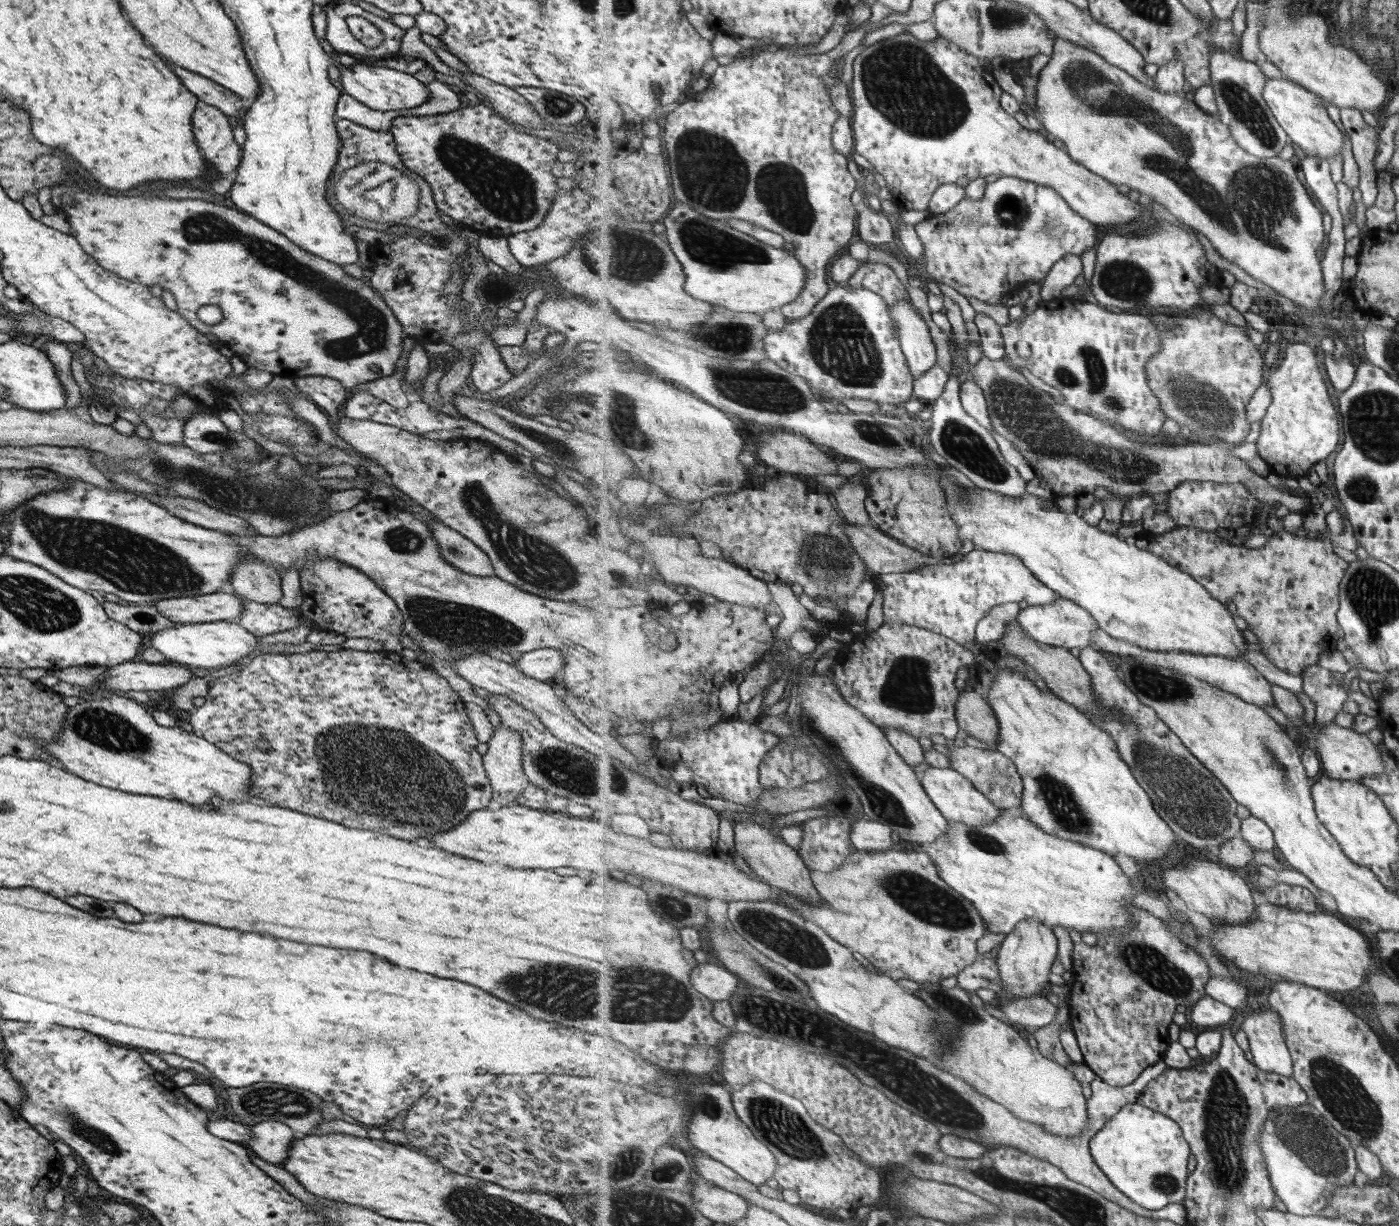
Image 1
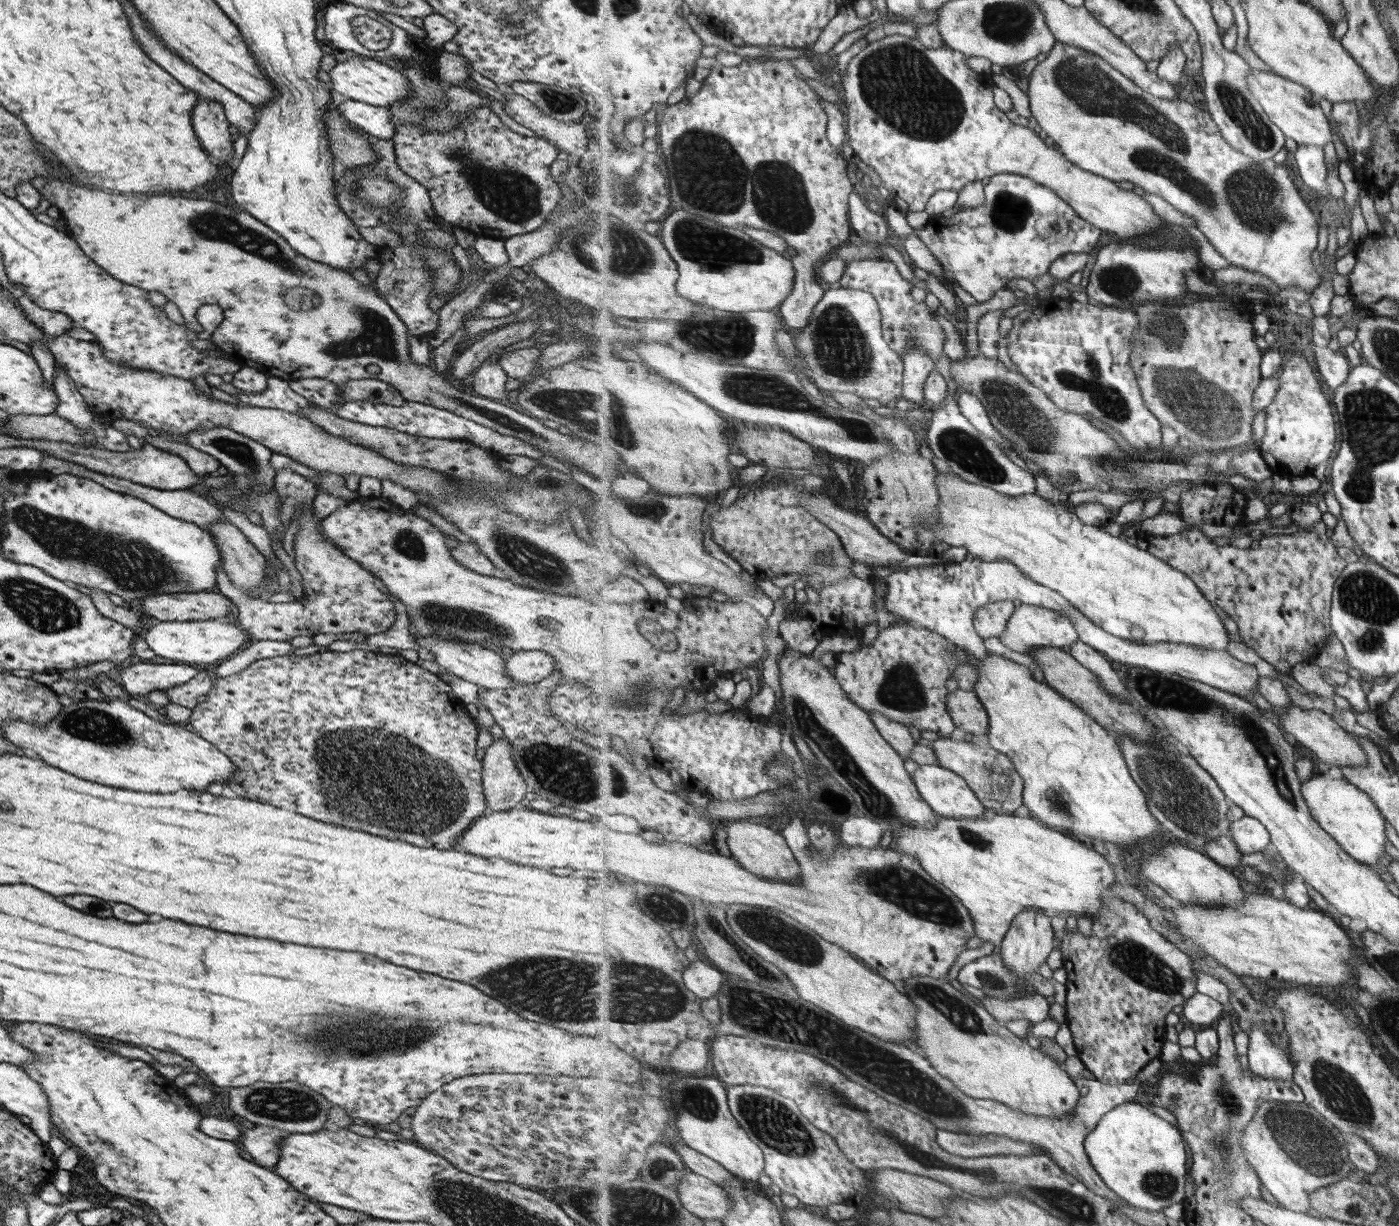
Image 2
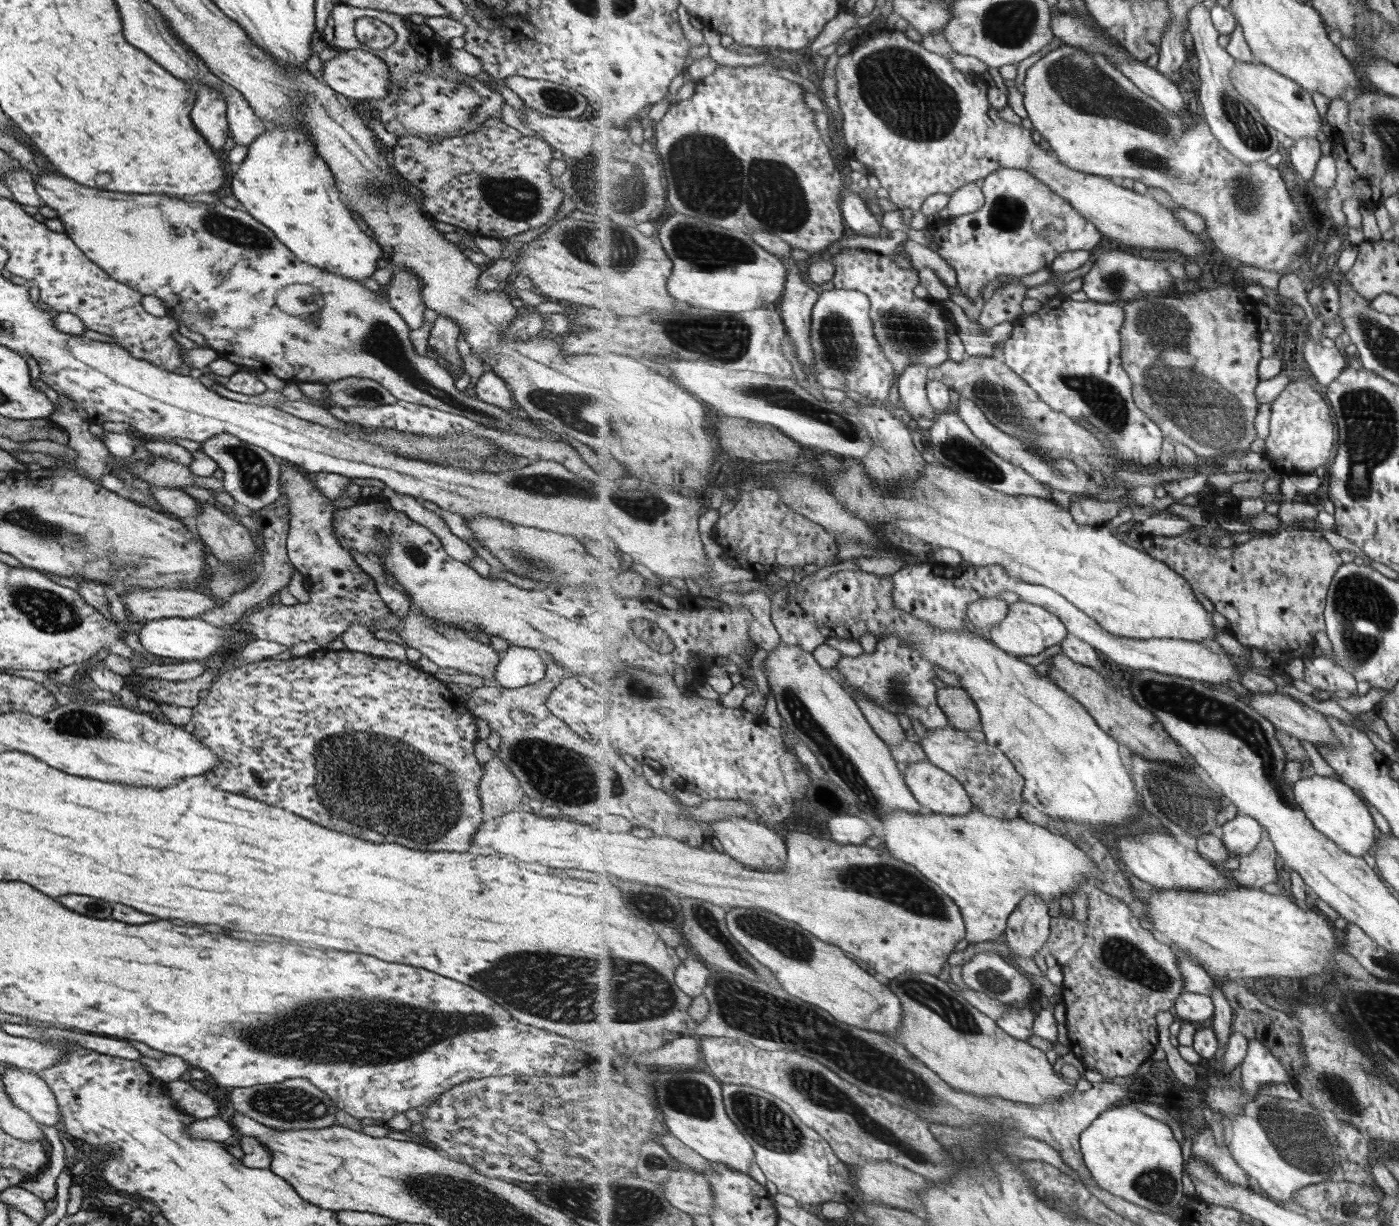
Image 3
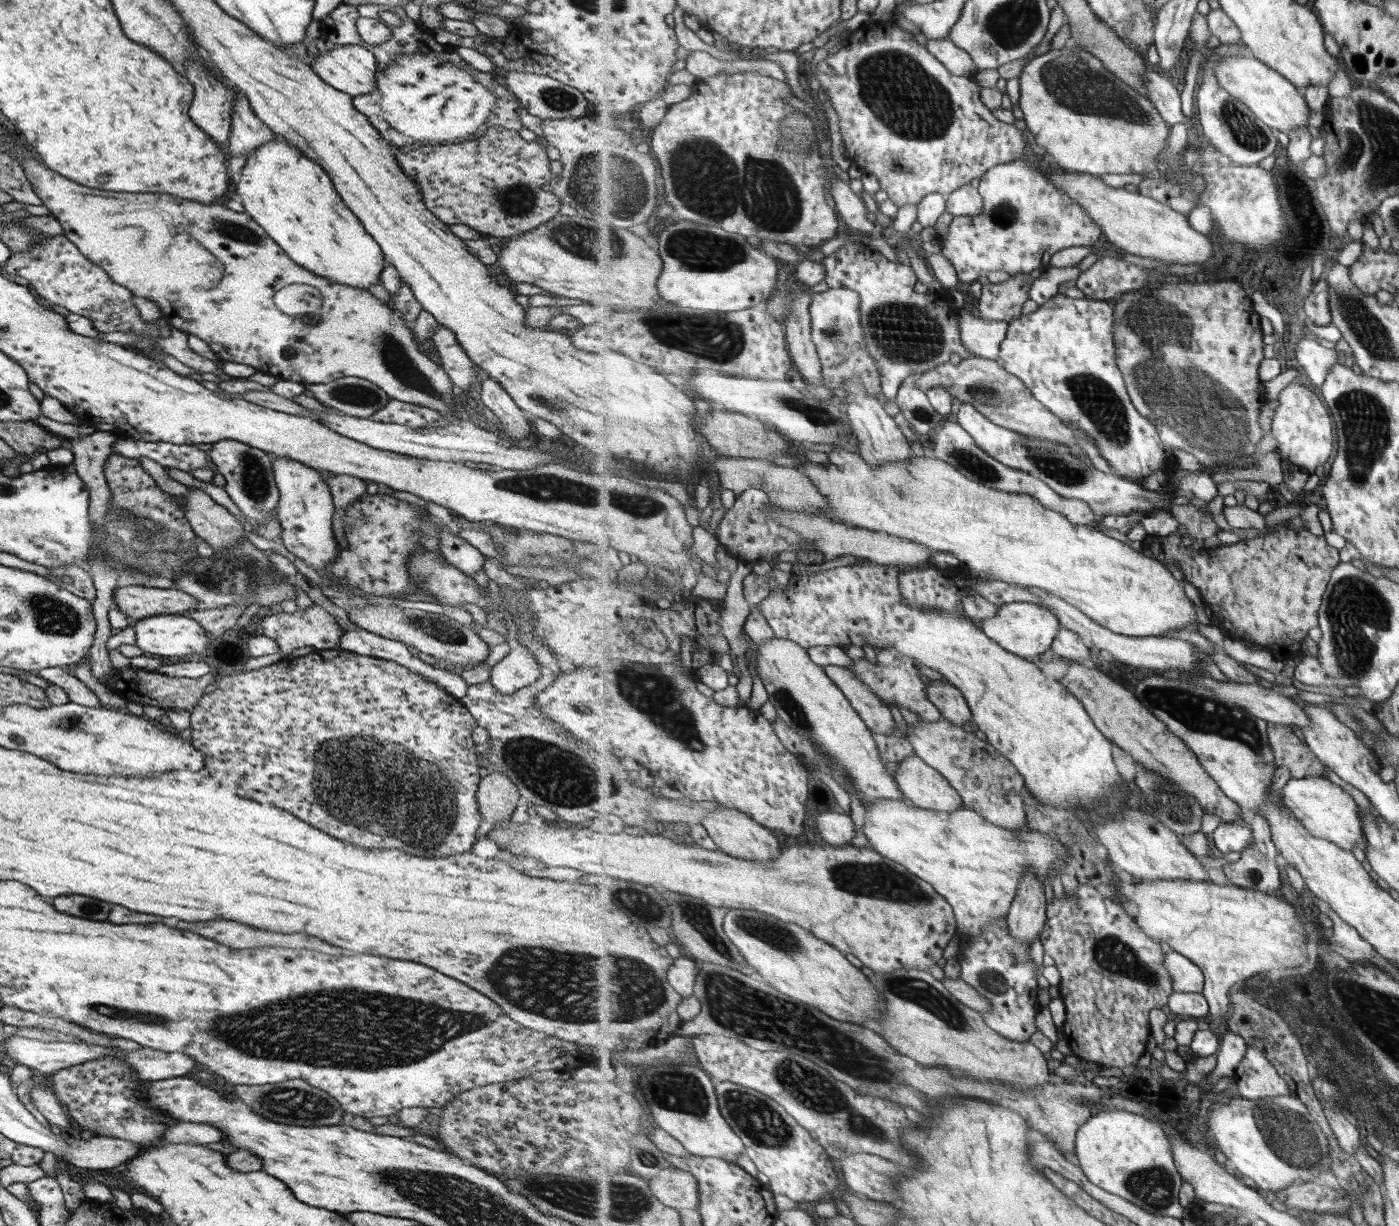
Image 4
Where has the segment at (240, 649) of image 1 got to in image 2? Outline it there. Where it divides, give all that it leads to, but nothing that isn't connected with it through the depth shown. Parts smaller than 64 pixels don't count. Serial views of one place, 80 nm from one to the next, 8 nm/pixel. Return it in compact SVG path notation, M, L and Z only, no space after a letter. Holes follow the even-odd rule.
M158 621L151 629L138 633L145 644L161 658L169 658L178 664L198 666L209 670L215 663L225 661L231 654L243 648L250 640L243 631L224 621Z

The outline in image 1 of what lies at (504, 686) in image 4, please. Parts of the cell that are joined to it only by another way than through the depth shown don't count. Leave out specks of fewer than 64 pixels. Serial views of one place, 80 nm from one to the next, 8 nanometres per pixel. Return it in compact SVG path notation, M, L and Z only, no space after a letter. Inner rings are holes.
M540 648L521 653L521 657L515 660L513 668L527 678L546 681L562 670L563 663L565 657L561 651L554 648Z

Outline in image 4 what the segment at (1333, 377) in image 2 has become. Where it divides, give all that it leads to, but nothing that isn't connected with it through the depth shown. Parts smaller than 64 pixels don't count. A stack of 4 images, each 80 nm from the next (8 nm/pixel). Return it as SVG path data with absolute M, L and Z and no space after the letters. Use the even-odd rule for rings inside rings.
M1305 336L1296 346L1296 358L1310 383L1321 387L1336 364L1342 364L1341 353L1337 349L1325 348L1316 337Z

